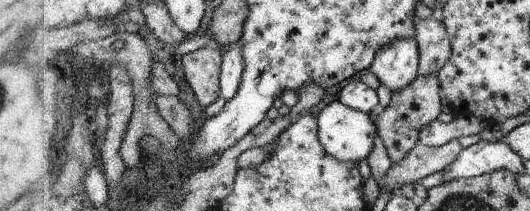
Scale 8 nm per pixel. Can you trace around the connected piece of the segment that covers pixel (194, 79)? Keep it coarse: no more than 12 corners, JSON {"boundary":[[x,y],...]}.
{"boundary":[[216,44],[183,57],[203,108],[222,96],[225,56]]}

